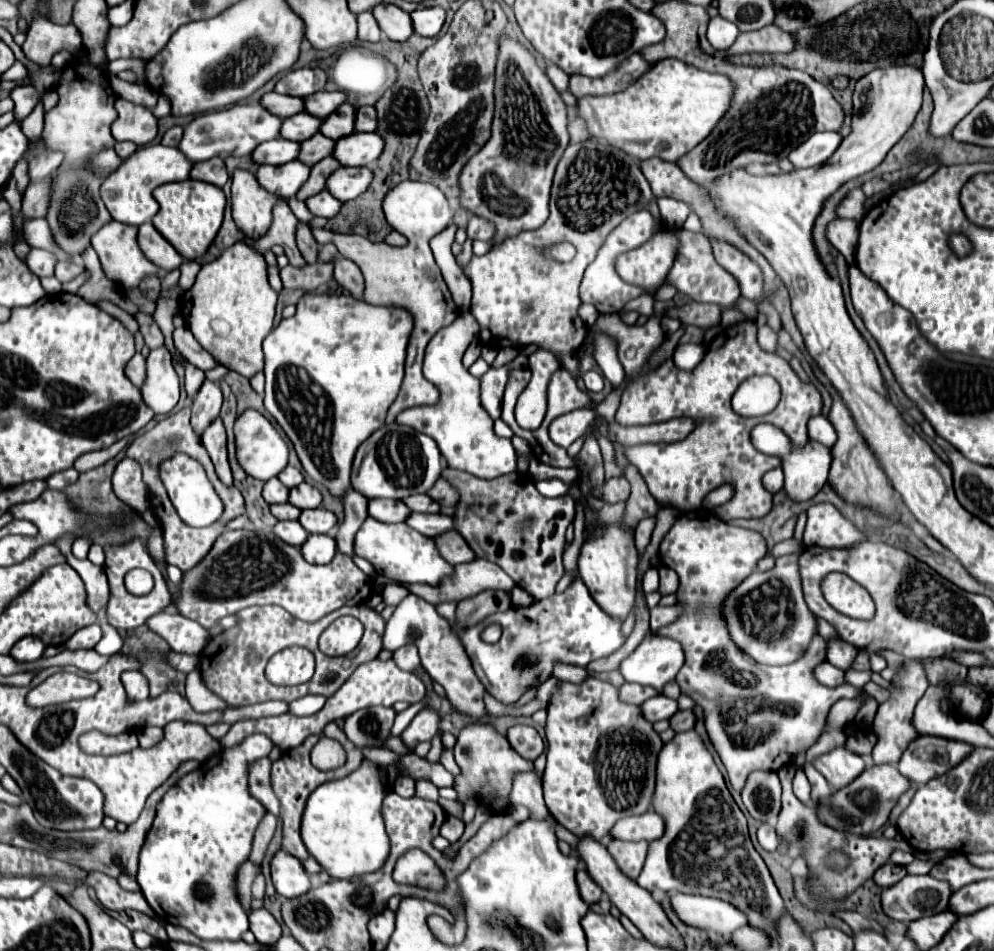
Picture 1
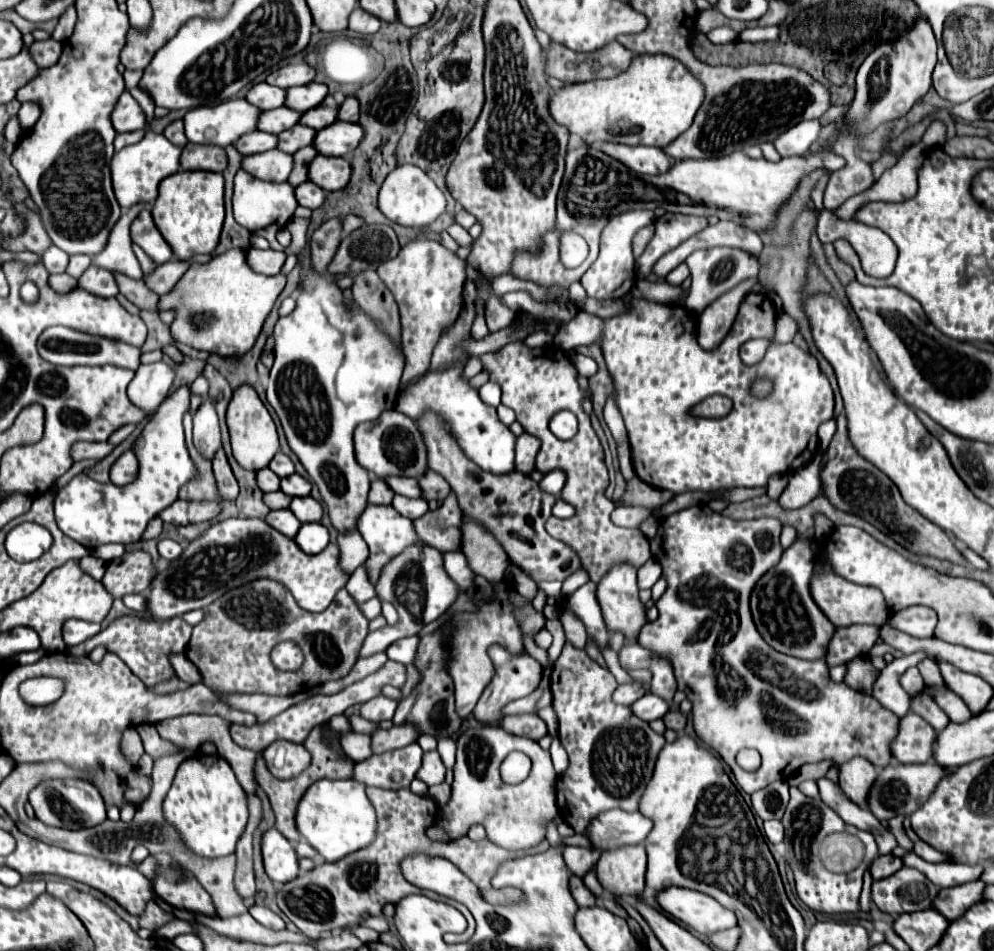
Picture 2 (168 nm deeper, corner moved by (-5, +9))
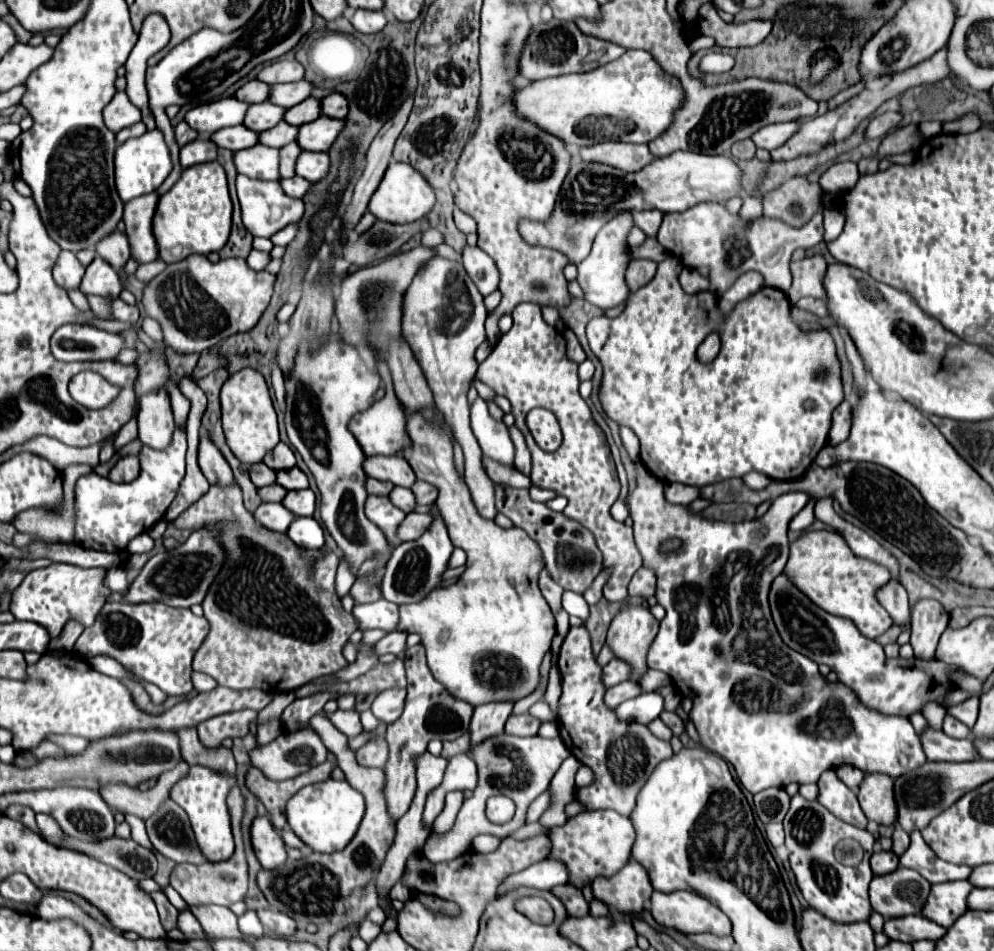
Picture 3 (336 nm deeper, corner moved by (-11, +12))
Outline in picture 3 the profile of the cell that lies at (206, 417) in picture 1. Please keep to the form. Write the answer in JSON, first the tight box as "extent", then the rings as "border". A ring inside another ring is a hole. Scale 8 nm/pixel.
{"extent":[199,432,235,486],"border":[[[201,432],[201,444],[199,444],[199,466],[201,472],[205,474],[207,482],[213,484],[221,484],[221,486],[229,486],[235,484],[233,472],[227,464],[227,460],[221,456],[221,452],[215,448],[215,444],[209,440],[207,432]]]}

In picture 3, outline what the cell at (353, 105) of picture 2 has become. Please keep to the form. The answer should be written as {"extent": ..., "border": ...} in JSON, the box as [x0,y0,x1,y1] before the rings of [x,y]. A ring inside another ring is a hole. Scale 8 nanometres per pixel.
{"extent":[321,92,349,118],"border":[[[331,92],[329,96],[325,96],[321,100],[321,112],[329,118],[345,118],[347,112],[349,112],[347,98],[339,92]]]}

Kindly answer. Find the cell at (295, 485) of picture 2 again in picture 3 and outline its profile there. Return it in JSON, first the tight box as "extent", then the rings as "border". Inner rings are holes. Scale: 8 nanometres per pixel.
{"extent":[277,466,309,490],"border":[[[295,466],[289,470],[281,470],[277,472],[277,484],[281,484],[285,490],[301,490],[301,488],[309,488],[307,476]]]}

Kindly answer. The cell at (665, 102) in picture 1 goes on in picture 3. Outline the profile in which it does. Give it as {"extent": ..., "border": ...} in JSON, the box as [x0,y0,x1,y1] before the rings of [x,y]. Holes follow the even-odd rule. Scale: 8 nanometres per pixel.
{"extent":[513,50,685,146],"border":[[[627,50],[621,58],[601,68],[595,68],[593,72],[565,74],[531,82],[529,86],[519,88],[517,96],[513,96],[513,104],[517,104],[517,116],[533,120],[533,124],[539,124],[541,128],[545,128],[545,132],[557,136],[565,144],[577,146],[593,146],[603,140],[647,144],[659,134],[663,134],[665,128],[669,128],[669,124],[673,122],[673,114],[683,104],[683,100],[685,96],[679,80],[665,74],[645,50]]]}

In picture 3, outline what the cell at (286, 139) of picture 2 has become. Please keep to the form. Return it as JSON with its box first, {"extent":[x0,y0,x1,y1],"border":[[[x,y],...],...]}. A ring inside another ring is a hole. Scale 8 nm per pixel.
{"extent":[259,122,297,148],"border":[[[281,122],[281,124],[277,124],[277,126],[273,126],[271,130],[265,130],[265,132],[259,132],[259,136],[261,136],[261,144],[265,144],[265,146],[273,146],[273,148],[283,148],[285,144],[289,144],[289,142],[293,142],[295,140],[295,136],[297,136],[297,126],[291,126],[291,124],[287,124],[287,122]]]}

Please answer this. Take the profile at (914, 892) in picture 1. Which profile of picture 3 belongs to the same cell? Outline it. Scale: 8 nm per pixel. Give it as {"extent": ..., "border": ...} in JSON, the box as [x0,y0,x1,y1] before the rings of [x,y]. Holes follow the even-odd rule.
{"extent":[869,868,931,918],"border":[[[897,868],[885,876],[875,876],[869,884],[869,898],[883,918],[919,914],[927,902],[931,884],[915,870]]]}

